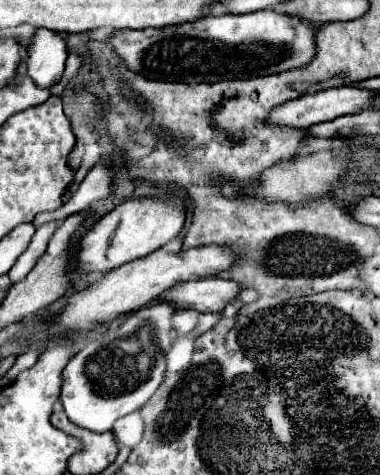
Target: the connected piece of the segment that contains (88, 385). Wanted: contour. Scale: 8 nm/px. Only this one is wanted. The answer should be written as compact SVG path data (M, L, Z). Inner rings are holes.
M156 300L136 312L130 312L124 324L118 328L116 340L96 348L96 340L86 344L64 368L64 384L60 400L64 404L70 422L90 432L108 432L112 424L142 408L154 390L164 380L166 354L172 346L172 316L174 306L170 302Z

